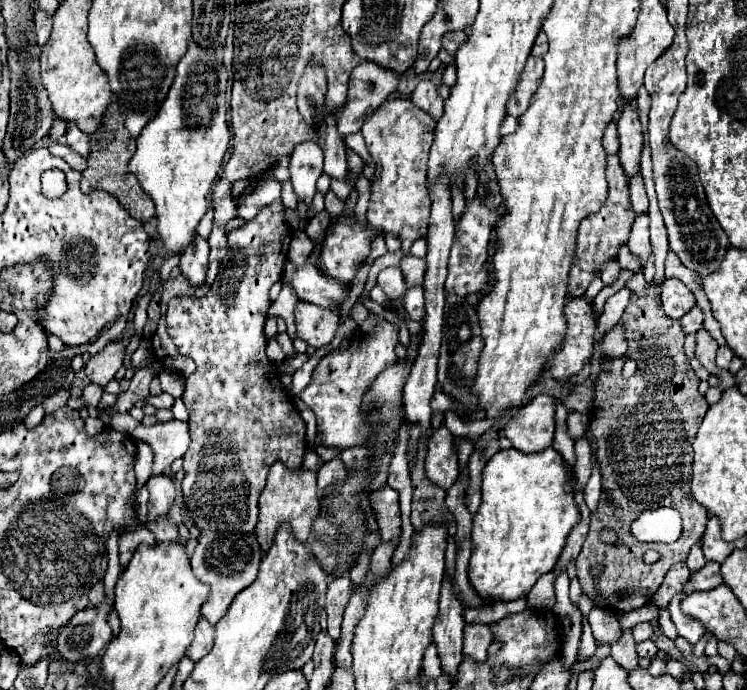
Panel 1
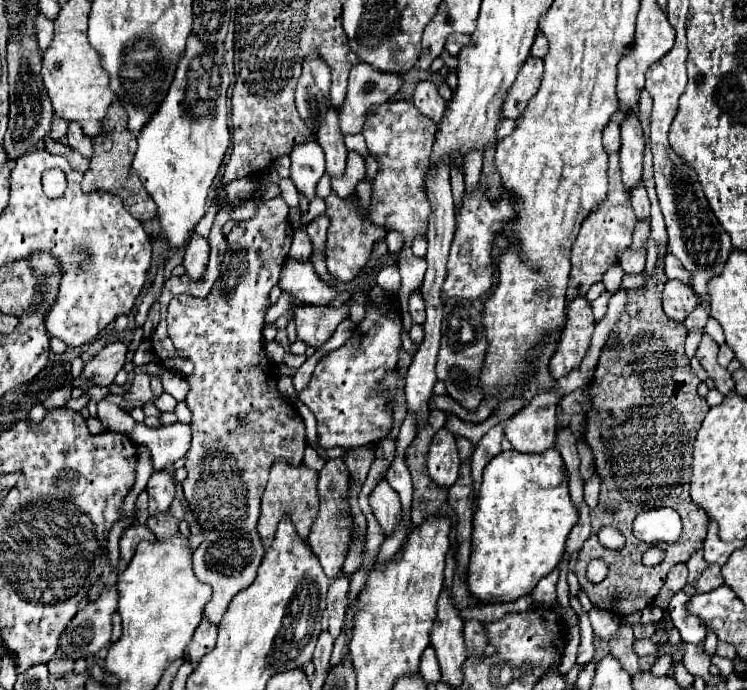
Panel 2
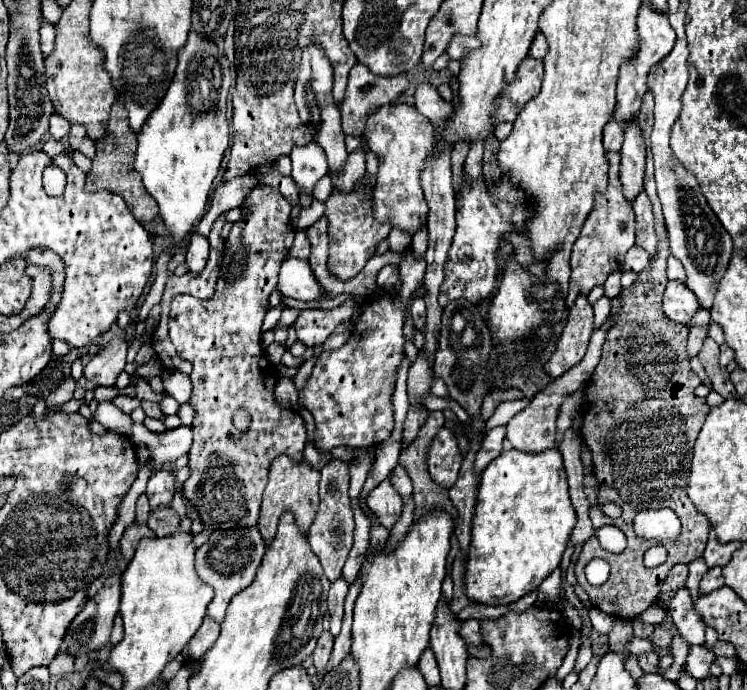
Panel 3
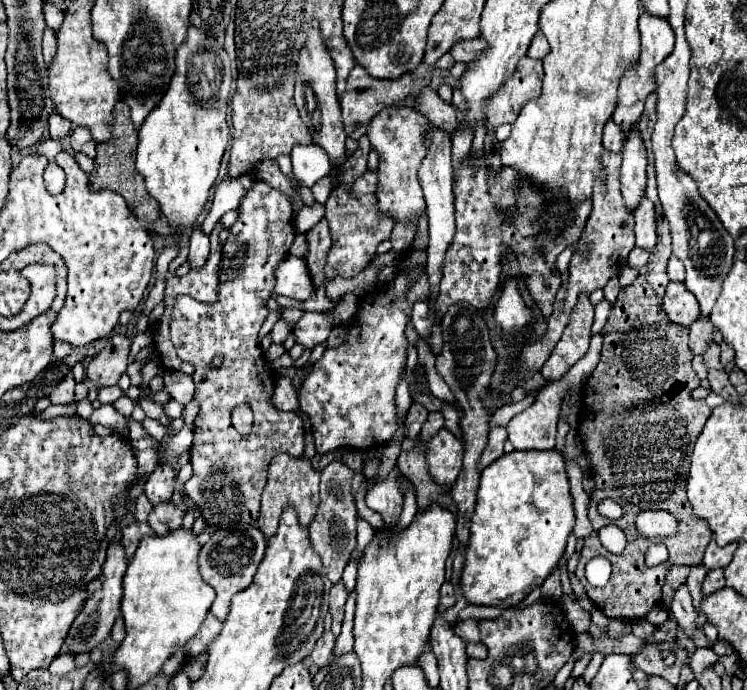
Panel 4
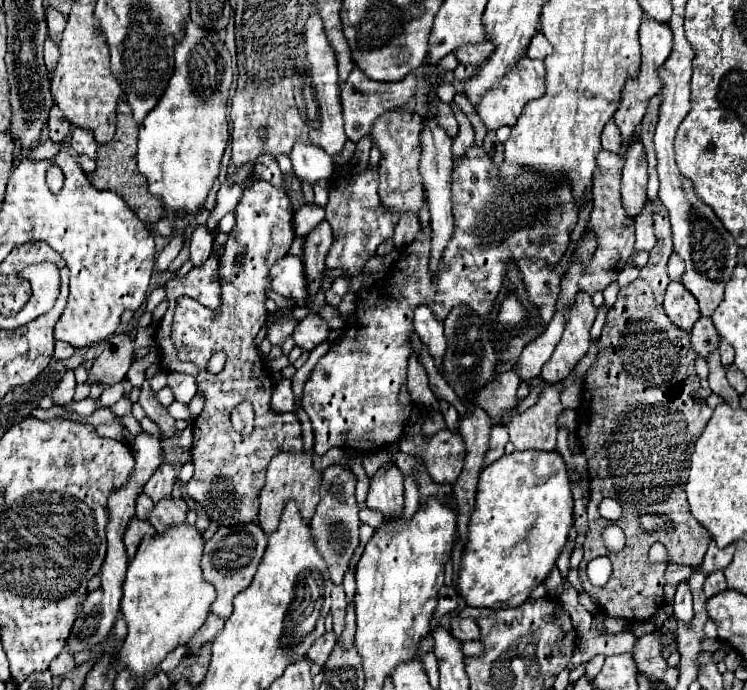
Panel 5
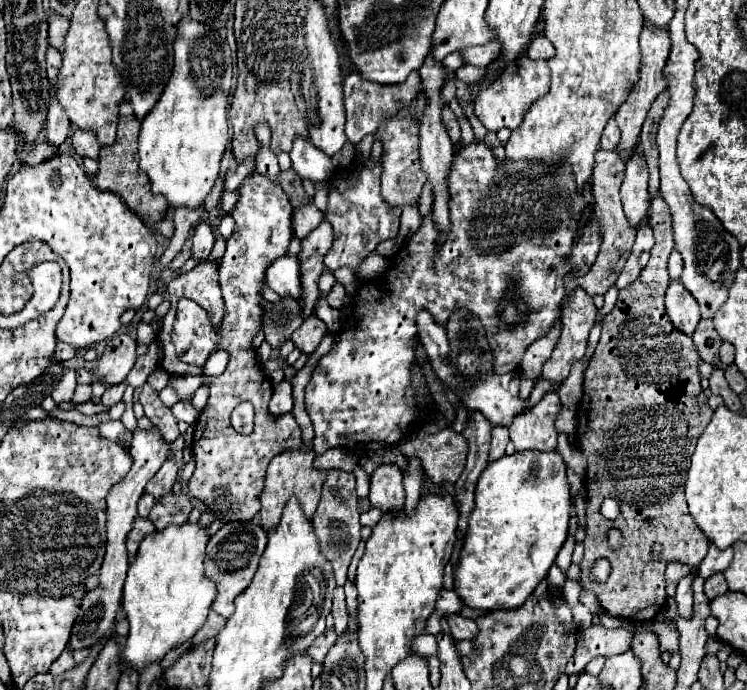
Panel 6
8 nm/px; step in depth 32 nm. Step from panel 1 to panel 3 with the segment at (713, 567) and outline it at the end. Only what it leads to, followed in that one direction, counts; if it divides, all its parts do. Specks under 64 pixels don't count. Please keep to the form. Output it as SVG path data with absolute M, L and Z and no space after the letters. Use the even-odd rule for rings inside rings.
M714 566L714 568L710 568L704 576L702 576L702 580L700 580L700 594L710 594L712 590L718 590L718 588L722 588L724 586L724 578L722 578L722 568L720 566Z

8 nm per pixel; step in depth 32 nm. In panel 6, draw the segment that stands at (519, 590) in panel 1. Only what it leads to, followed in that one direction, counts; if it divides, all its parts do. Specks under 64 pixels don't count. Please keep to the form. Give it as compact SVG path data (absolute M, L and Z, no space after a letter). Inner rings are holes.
M514 452L512 456L502 456L500 460L488 464L476 484L476 506L474 506L474 512L468 522L468 532L466 532L460 564L456 570L454 590L458 592L462 602L470 608L480 608L480 610L500 610L500 608L508 610L508 608L520 606L534 592L534 588L548 576L548 570L552 568L562 544L566 542L568 526L570 526L570 508L572 508L572 496L570 496L570 484L566 480L566 464L558 452Z

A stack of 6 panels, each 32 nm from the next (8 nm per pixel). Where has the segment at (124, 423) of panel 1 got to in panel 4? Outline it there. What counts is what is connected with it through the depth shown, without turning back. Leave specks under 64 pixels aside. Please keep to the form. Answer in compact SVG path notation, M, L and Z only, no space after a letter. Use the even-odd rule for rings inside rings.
M102 404L100 408L96 408L92 412L92 416L88 420L90 420L90 424L102 424L102 426L114 428L122 436L128 434L128 420L126 420L126 416L120 414L112 404Z

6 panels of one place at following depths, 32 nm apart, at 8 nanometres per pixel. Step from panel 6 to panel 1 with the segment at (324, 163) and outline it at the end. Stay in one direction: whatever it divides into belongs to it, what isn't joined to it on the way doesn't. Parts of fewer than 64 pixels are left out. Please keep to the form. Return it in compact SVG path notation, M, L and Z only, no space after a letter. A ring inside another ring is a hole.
M304 142L296 146L290 156L290 182L294 194L308 208L312 204L310 196L316 192L316 180L322 172L322 160L324 154L320 154L320 146L316 142Z

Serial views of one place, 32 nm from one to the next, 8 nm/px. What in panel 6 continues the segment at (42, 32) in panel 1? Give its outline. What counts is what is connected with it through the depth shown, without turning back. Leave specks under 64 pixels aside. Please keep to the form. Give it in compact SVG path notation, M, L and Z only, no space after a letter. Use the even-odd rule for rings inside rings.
M48 46L48 50L46 50L46 70L48 70L50 84L56 82L56 70L58 68L60 68L60 52L54 46Z

